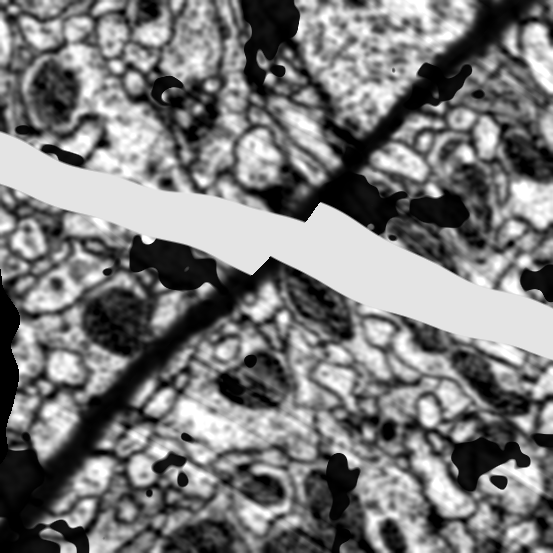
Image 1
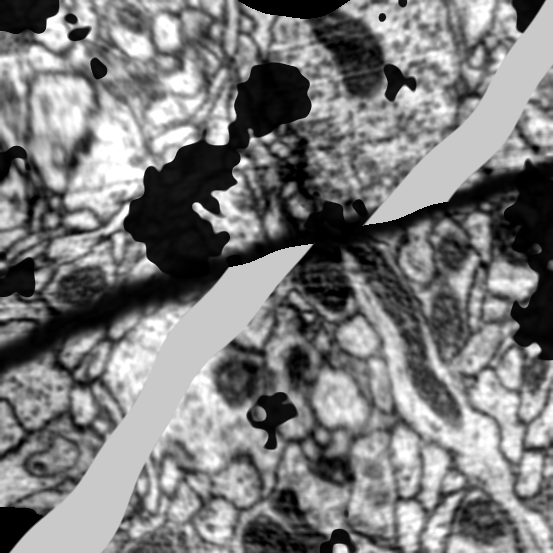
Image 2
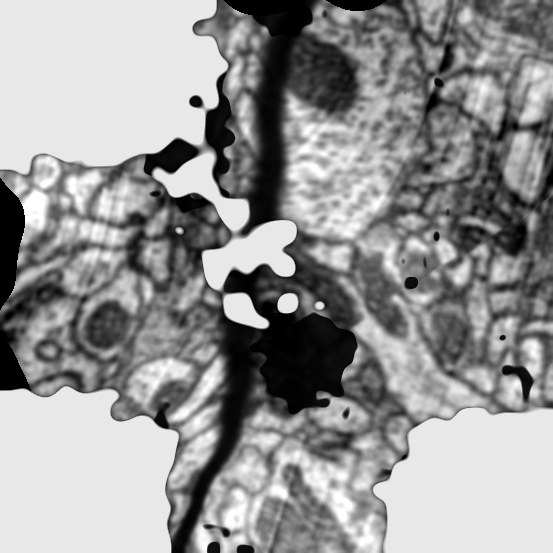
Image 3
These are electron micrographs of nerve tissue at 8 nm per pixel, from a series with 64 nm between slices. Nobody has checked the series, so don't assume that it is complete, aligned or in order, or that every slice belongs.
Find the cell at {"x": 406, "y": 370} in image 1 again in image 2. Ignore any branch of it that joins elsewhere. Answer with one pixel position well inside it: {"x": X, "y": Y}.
{"x": 381, "y": 387}

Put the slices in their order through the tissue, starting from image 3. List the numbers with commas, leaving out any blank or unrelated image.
3, 2, 1

